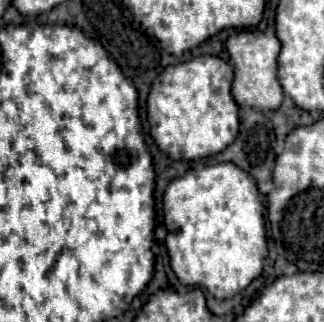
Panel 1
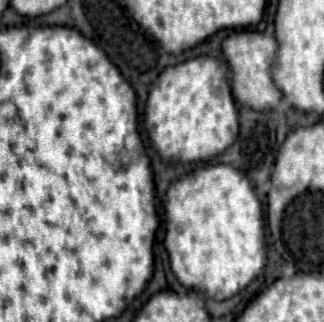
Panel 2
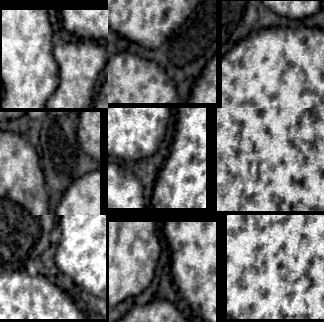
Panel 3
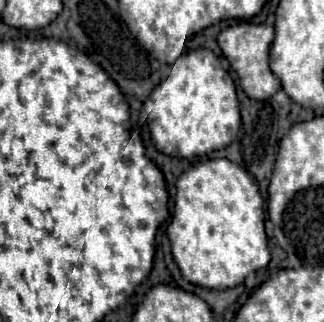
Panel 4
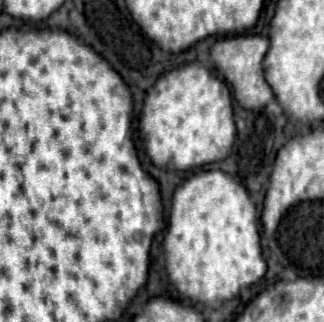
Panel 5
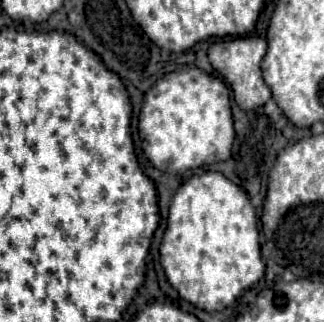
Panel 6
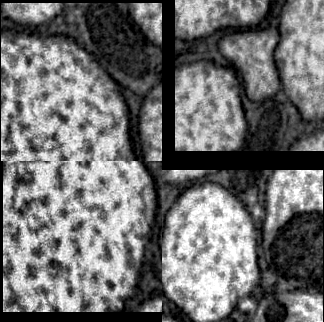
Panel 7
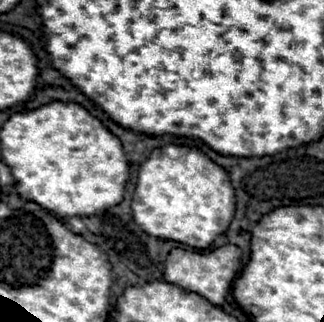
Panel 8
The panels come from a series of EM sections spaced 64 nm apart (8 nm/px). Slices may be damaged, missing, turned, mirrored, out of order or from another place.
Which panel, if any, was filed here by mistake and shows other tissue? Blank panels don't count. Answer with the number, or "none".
none

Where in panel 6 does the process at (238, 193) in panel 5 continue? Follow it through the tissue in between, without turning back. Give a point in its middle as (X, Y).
(211, 252)

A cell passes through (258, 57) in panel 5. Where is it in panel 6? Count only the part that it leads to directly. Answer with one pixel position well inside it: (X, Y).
(239, 60)

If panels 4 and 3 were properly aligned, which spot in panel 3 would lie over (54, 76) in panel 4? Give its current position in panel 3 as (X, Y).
(270, 66)

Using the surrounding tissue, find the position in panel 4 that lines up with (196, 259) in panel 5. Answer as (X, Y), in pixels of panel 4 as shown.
(200, 248)

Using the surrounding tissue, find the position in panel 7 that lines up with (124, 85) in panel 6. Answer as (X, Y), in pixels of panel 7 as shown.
(125, 87)

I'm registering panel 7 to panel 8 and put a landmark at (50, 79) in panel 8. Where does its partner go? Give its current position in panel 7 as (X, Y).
(146, 289)

